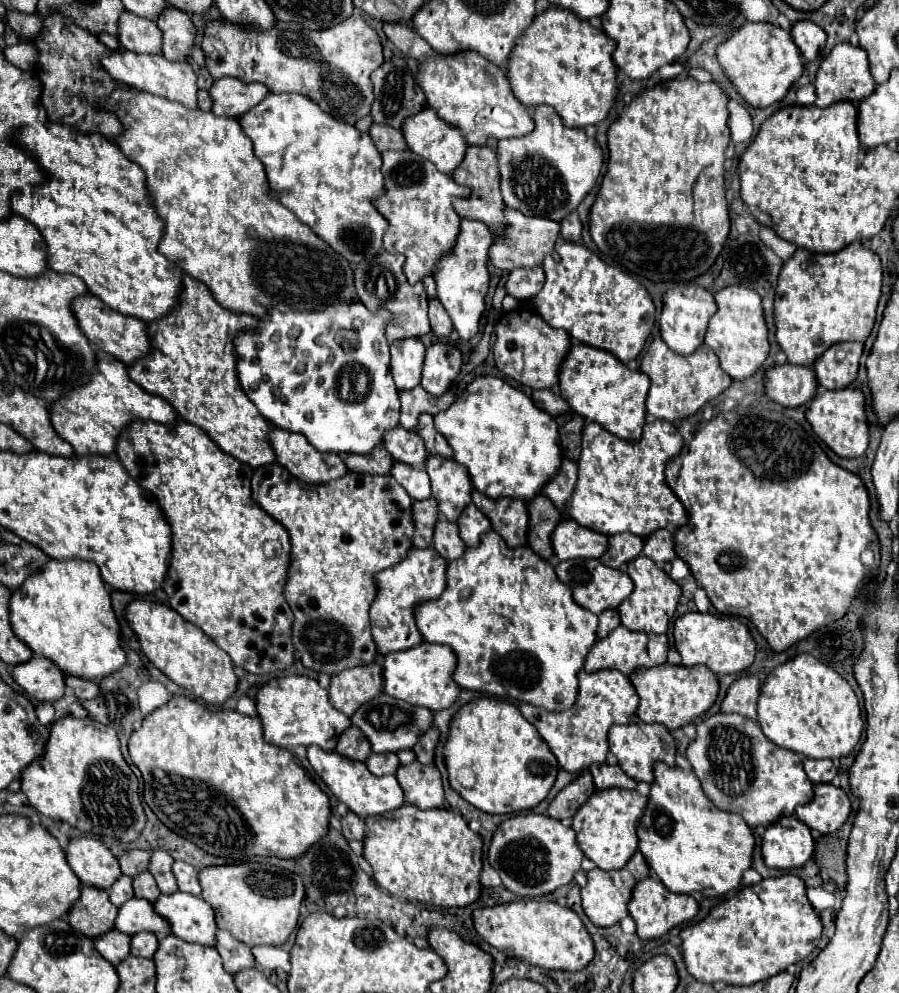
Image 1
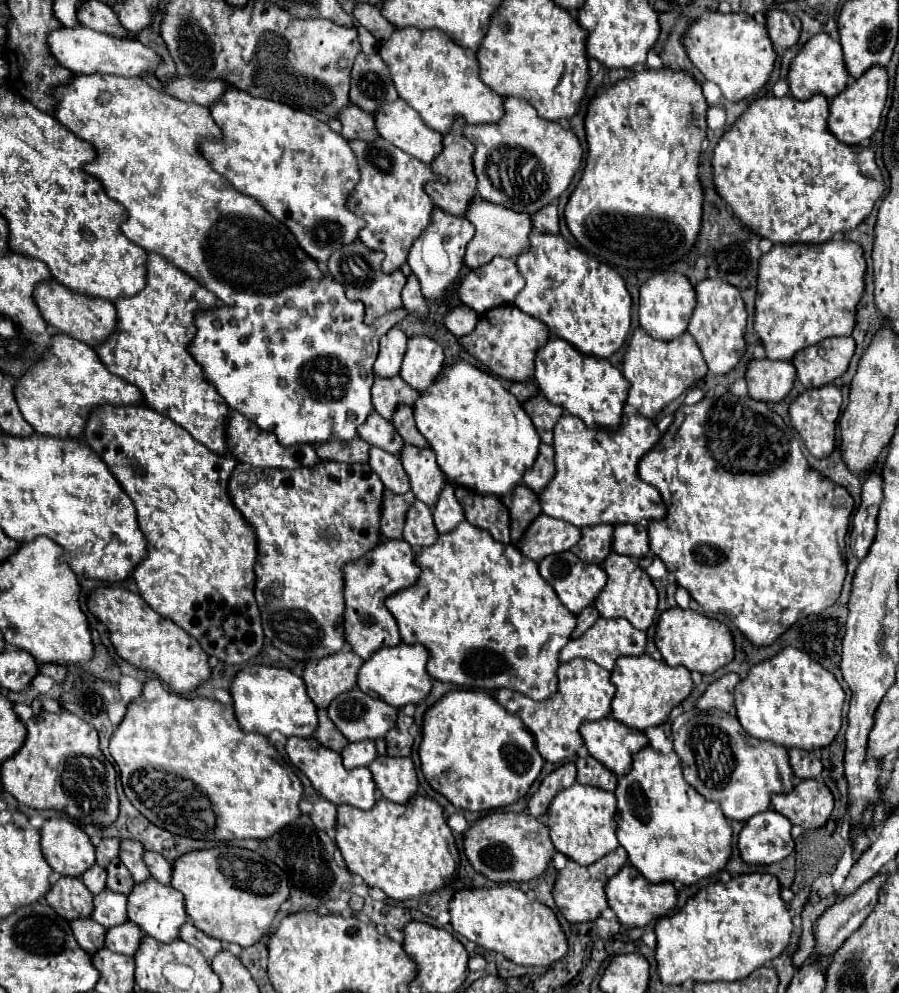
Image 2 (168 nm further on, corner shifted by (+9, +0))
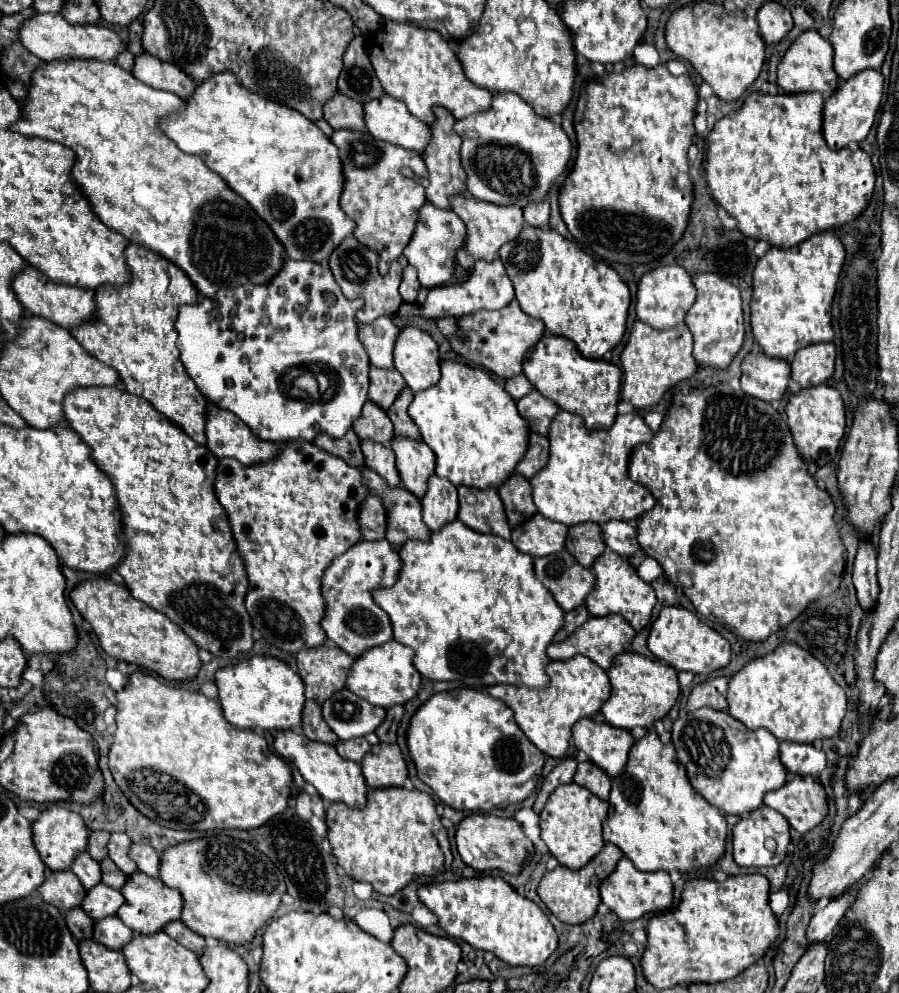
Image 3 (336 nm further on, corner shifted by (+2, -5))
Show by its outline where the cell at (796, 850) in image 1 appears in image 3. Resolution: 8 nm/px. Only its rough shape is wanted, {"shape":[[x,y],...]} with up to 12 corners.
{"shape":[[768,806],[732,828],[738,866],[786,858],[788,820]]}

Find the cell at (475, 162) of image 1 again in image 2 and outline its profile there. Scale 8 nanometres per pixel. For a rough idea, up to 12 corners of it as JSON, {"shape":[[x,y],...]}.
{"shape":[[461,119],[431,163],[427,193],[437,207],[465,215],[477,195],[475,147]]}

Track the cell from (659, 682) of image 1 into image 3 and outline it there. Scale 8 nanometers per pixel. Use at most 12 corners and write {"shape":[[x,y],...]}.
{"shape":[[616,654],[604,722],[650,730],[680,694],[672,666]]}

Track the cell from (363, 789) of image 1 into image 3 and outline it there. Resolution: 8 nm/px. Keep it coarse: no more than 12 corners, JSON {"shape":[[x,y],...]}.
{"shape":[[276,732],[274,750],[326,802],[366,804],[360,764],[304,734]]}

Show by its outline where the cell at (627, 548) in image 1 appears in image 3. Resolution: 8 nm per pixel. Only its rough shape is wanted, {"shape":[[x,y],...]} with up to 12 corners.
{"shape":[[598,524],[568,528],[566,550],[590,568],[604,552]]}

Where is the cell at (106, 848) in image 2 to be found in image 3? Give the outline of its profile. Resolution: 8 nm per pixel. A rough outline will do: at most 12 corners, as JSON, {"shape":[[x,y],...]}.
{"shape":[[94,830],[88,834],[86,852],[94,860],[108,856],[108,832]]}

